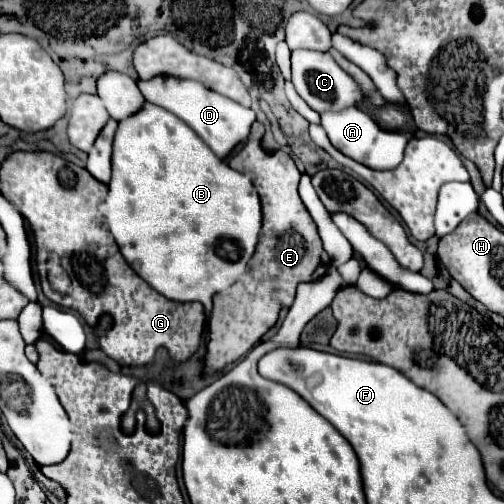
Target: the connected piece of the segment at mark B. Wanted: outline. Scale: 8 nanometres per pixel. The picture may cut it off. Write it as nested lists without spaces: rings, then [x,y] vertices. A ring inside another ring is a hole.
[[[145,103],[139,113],[119,121],[105,219],[125,261],[139,277],[171,301],[203,303],[209,315],[213,295],[229,289],[243,275],[247,261],[255,253],[261,229],[261,201],[251,177],[225,165],[179,117]]]

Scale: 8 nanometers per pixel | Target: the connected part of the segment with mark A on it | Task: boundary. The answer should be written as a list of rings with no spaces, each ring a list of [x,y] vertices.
[[[349,107],[349,109],[337,111],[337,113],[323,113],[321,127],[327,131],[331,143],[341,153],[363,163],[369,169],[379,169],[379,171],[395,169],[403,159],[407,137],[403,133],[397,133],[397,131],[383,131],[367,113],[363,113],[357,107]]]

